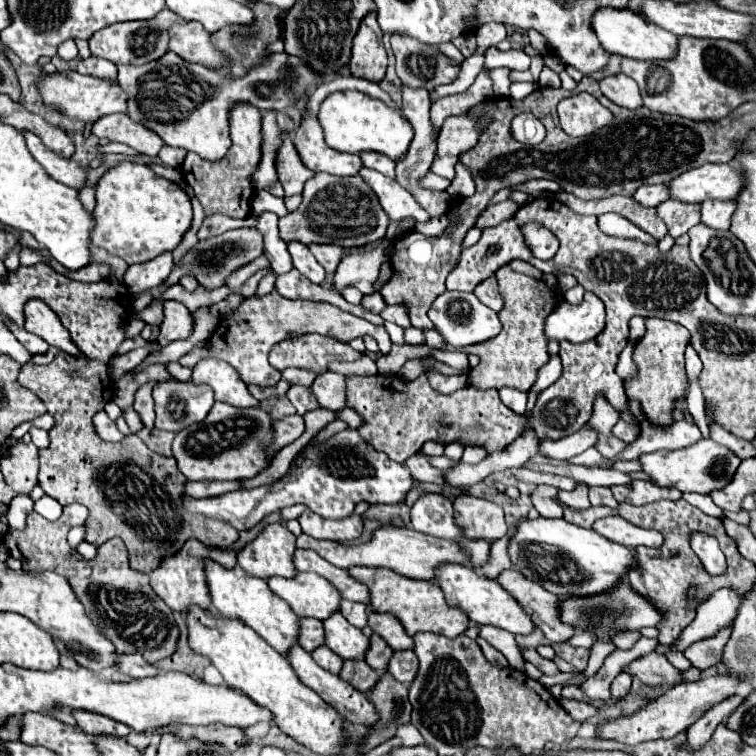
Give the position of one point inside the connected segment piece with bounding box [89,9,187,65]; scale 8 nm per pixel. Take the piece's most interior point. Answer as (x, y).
(133, 43)

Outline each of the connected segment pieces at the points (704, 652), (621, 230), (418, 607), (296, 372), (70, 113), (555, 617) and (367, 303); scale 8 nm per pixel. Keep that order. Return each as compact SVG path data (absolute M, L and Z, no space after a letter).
M733 623L723 627L719 633L715 633L713 637L707 637L707 639L701 639L701 641L695 641L691 647L685 649L685 657L691 661L691 665L699 671L705 671L709 669L711 665L717 665L719 659L721 659L721 653L723 653L723 647L727 643L727 639L731 637L731 629L733 629Z
M605 213L605 215L601 215L601 217L599 217L599 229L601 229L603 233L607 233L607 235L613 235L613 237L639 239L639 241L651 243L651 245L657 243L649 233L641 231L637 225L633 225L631 221L627 221L625 217L621 217L621 215L617 215L617 213Z
M355 565L355 567L349 567L347 571L349 571L349 575L353 575L355 579L359 579L361 583L365 583L369 587L371 609L397 615L409 635L415 635L419 631L429 631L429 633L439 633L445 637L457 637L457 635L465 633L465 629L469 627L469 617L459 607L447 605L441 587L433 581L415 581L415 579L399 575L387 567Z
M289 367L289 369L283 371L283 379L287 379L287 381L293 383L293 385L307 385L307 387L309 387L309 385L315 381L315 377L317 377L317 373L309 371L309 369Z
M77 71L55 73L39 81L39 91L43 95L45 105L59 109L69 119L97 121L99 117L105 117L111 113L127 113L127 93L121 89L117 81L111 81L111 79L97 79L91 75L81 75Z
M509 569L499 575L499 583L505 591L509 591L521 607L535 619L535 625L545 633L545 637L553 643L565 643L575 635L575 627L563 623L559 619L559 597L543 591L539 583L525 579L521 573Z
M379 293L365 295L365 297L363 297L363 301L361 301L361 305L363 305L365 309L373 311L373 313L381 313L381 309L385 307L385 305L383 305L383 299L381 299L381 295L379 295Z

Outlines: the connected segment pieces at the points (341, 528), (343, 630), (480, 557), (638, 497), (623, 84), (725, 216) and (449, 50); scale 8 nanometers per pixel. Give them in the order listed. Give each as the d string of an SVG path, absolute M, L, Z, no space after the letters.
M303 511L299 517L303 533L315 539L329 539L329 541L353 541L363 533L363 515L349 515L343 519L323 519L313 511Z
M339 611L331 615L331 619L327 619L327 623L323 625L325 625L325 645L333 653L353 661L365 659L369 651L369 637L365 637L361 629L351 627L351 623L347 623L347 619L343 619Z
M463 539L461 541L461 545L469 551L469 555L471 555L471 563L473 563L473 567L477 567L477 569L481 569L481 565L487 561L487 557L489 557L489 543L487 541L469 541L469 539Z
M633 481L633 485L617 485L611 489L613 497L623 503L631 503L631 505L647 505L659 499L669 499L669 501L677 501L681 497L681 491L675 487L659 487L647 481Z
M619 73L619 75L607 77L603 81L607 81L607 99L613 101L615 105L625 107L625 109L643 107L643 99L641 99L639 87L637 87L637 83L631 77Z
M707 199L701 203L701 221L713 229L727 231L731 227L731 215L735 207L737 207L735 201Z
M443 43L443 45L437 45L437 49L439 49L443 55L447 55L447 57L455 59L457 63L463 63L463 61L465 61L465 57L461 55L461 51L459 51L453 43Z

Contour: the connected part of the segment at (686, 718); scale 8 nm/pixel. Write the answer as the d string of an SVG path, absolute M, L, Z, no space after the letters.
M715 675L709 679L693 681L693 683L677 683L671 689L667 689L663 695L653 699L651 703L643 705L633 715L621 715L615 719L601 719L595 727L593 737L597 739L611 739L625 745L635 745L643 741L655 741L655 739L671 739L673 735L687 731L701 715L703 711L709 711L715 703L721 703L727 699L727 695L735 695L739 681L731 679L731 675Z

